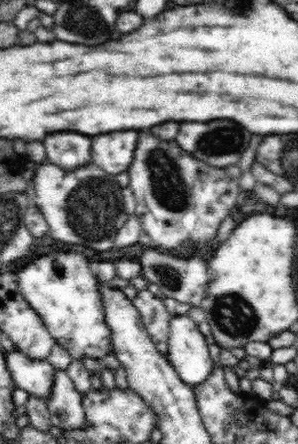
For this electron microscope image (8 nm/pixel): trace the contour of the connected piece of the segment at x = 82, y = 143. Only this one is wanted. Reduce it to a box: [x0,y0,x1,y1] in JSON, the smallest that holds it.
[44,133,92,170]

